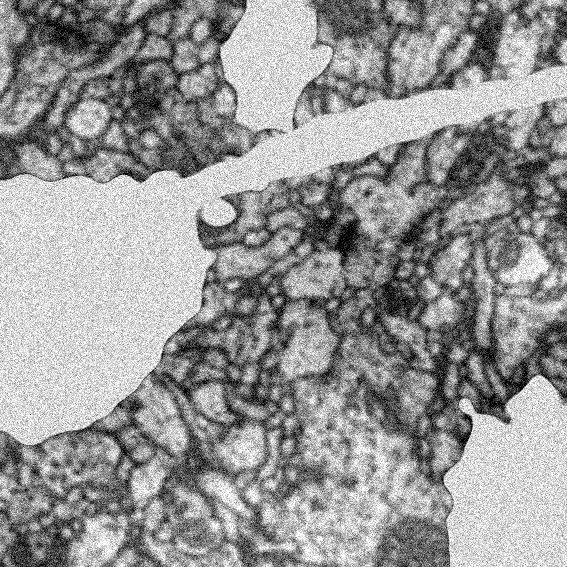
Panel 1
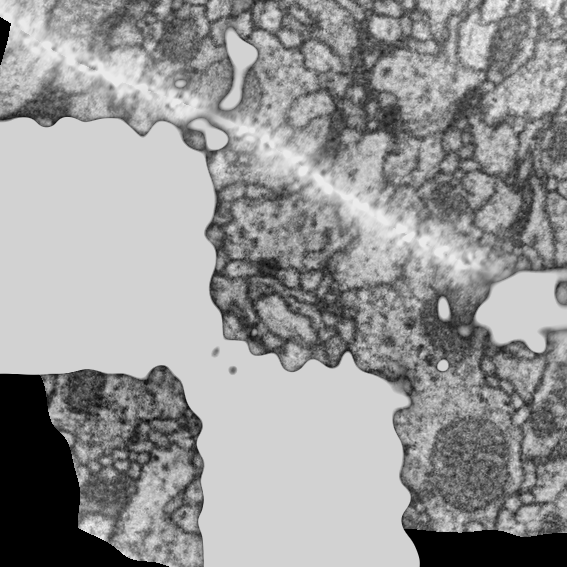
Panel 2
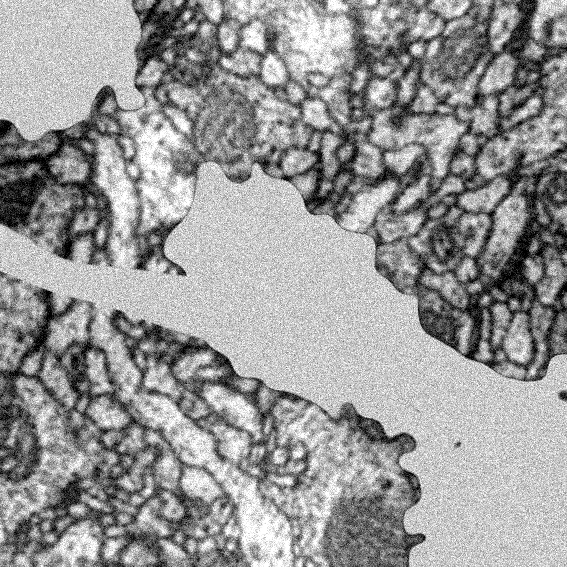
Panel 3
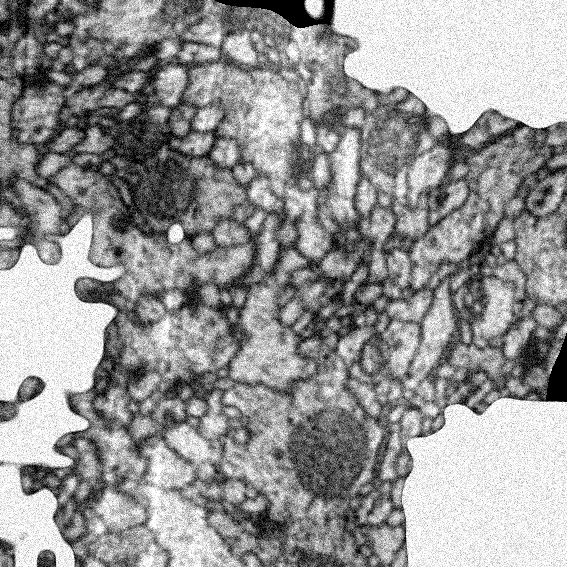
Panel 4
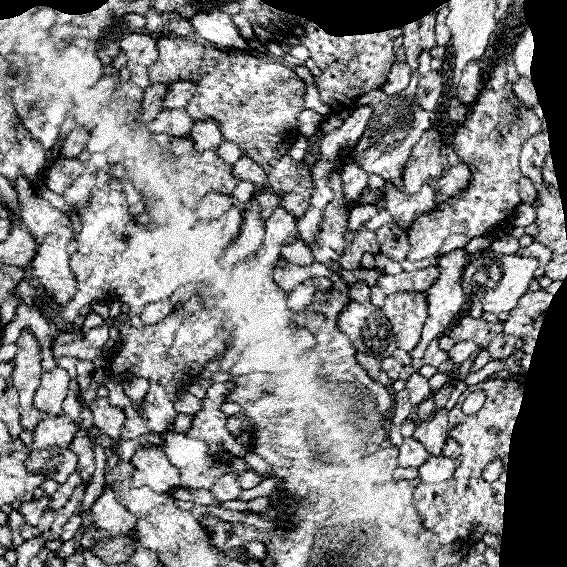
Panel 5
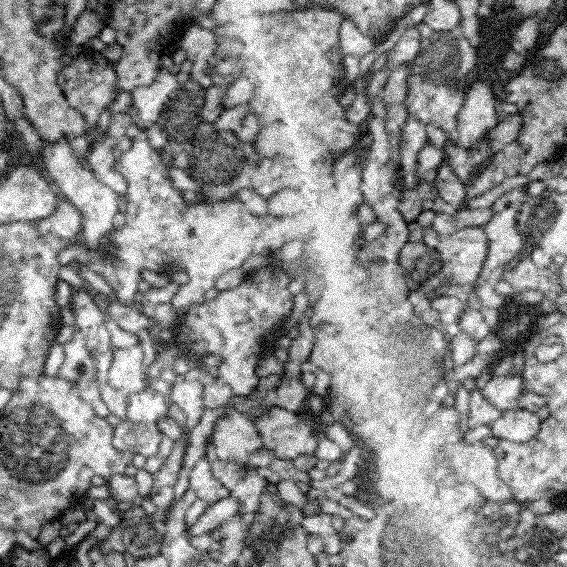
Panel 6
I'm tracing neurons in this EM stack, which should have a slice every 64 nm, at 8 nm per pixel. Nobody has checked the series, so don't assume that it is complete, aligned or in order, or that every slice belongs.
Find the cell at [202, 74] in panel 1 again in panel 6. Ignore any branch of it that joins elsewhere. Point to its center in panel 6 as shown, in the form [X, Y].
[239, 120]

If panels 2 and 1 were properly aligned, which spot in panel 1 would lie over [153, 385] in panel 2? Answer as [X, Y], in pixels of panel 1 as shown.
[82, 454]

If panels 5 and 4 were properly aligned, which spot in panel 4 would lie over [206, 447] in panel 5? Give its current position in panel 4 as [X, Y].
[215, 447]

